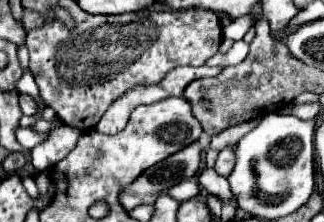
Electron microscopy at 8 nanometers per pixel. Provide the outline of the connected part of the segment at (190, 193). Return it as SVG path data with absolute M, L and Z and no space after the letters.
M193 179L181 181L181 185L173 185L173 187L167 191L167 195L173 197L173 199L177 199L179 203L183 203L183 201L187 201L187 199L191 199L191 197L197 197L197 193L199 193L199 189L197 189L197 179L195 179L195 181L193 181Z

